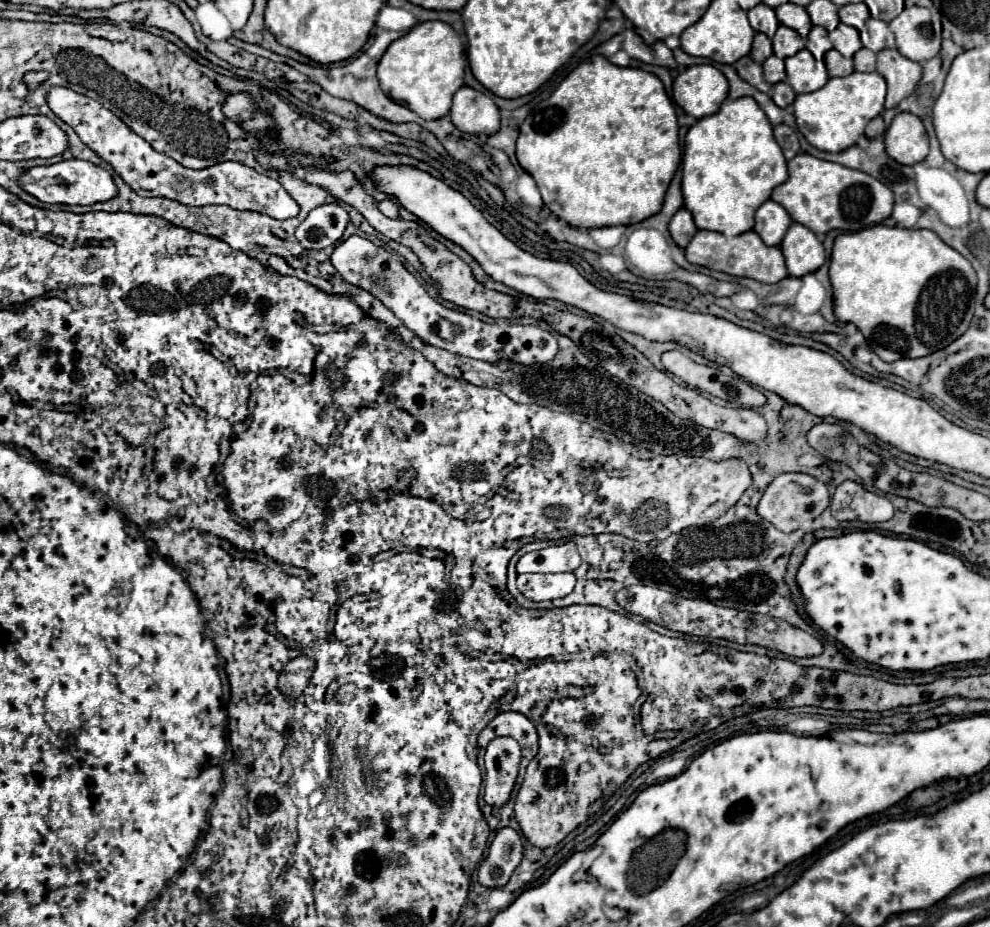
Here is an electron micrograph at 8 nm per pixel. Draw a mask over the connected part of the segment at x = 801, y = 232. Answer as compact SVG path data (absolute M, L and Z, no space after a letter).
M793 223L781 243L787 271L793 277L803 277L817 271L825 263L825 249L817 235L801 223Z

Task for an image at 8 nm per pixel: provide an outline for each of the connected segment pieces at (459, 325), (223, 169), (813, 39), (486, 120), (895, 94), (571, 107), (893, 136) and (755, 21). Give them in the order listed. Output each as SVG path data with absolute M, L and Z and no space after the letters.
M351 235L347 241L339 243L331 255L331 263L345 281L381 299L411 331L415 331L429 345L447 349L455 355L487 361L487 363L509 359L521 365L549 363L559 351L555 335L541 329L539 325L483 323L481 319L475 319L463 311L455 311L439 305L393 253L373 245L371 241L359 235Z
M51 87L47 103L53 109L53 113L67 125L71 125L85 145L89 145L97 155L111 163L113 169L123 177L123 181L133 185L133 189L141 197L167 197L189 206L225 204L240 211L263 213L273 219L289 219L299 215L299 205L281 187L279 181L263 173L257 173L255 169L243 163L225 161L195 171L179 165L163 153L157 153L145 139L135 135L129 127L117 127L117 116L90 97L65 87Z
M813 27L811 33L807 35L807 49L813 53L815 59L823 61L825 53L827 53L829 49L833 49L833 45L831 45L831 41L829 41L829 37L827 37L827 31L821 29L821 27Z
M461 87L453 97L451 121L465 133L493 135L499 131L499 107L485 93Z
M883 49L877 53L877 73L885 75L887 81L887 99L885 109L897 107L901 99L909 97L919 79L921 79L921 65L903 57L897 49Z
M595 55L567 75L543 109L533 109L533 113L527 115L519 129L515 155L519 165L535 179L543 203L571 227L599 229L633 225L661 211L665 191L680 167L675 107L657 75L617 67L603 55Z
M913 113L895 115L885 131L885 149L901 165L921 163L929 153L929 139L921 119Z
M759 3L757 7L753 7L749 11L749 23L755 31L761 31L765 33L767 37L773 37L777 27L779 27L779 21L775 17L775 11L771 7L767 7L765 3Z

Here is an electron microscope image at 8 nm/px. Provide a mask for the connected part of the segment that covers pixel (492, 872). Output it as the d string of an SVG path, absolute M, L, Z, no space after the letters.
M511 827L501 829L489 847L489 855L479 865L479 871L477 871L479 883L483 887L487 885L489 889L507 885L521 857L523 857L521 835Z

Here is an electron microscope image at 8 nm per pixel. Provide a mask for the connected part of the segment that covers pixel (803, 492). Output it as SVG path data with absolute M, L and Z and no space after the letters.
M783 473L779 475L765 491L761 499L761 517L769 523L773 523L783 533L791 533L799 529L805 521L813 521L819 517L830 504L830 493L821 481L817 481L811 475L805 473Z

